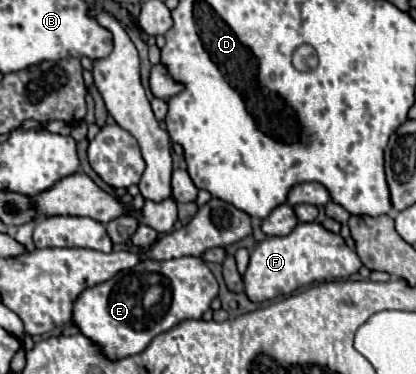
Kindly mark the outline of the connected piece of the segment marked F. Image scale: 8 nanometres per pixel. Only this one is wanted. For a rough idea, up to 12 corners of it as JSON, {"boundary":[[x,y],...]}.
{"boundary":[[321,223],[267,237],[243,275],[251,301],[355,275],[359,255]]}

